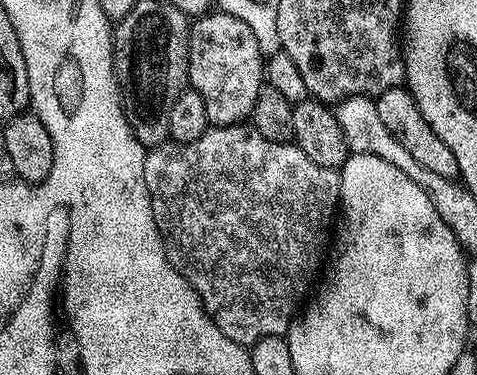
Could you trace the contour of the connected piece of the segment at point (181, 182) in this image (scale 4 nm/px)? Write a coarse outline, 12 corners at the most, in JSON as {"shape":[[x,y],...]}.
{"shape":[[251,125],[144,156],[169,261],[251,345],[321,274],[337,168]]}

